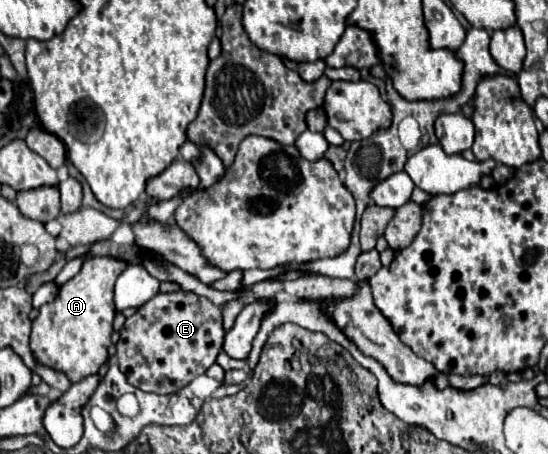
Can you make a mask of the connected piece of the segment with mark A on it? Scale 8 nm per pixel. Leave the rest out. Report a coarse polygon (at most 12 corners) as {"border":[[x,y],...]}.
{"border":[[86,258],[32,322],[38,364],[70,382],[112,344],[126,262]]}

